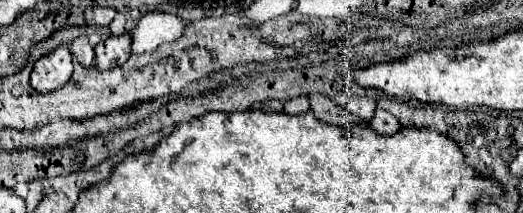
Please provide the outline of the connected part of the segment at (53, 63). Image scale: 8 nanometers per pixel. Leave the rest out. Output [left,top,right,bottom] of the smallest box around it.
[30,46,72,92]

